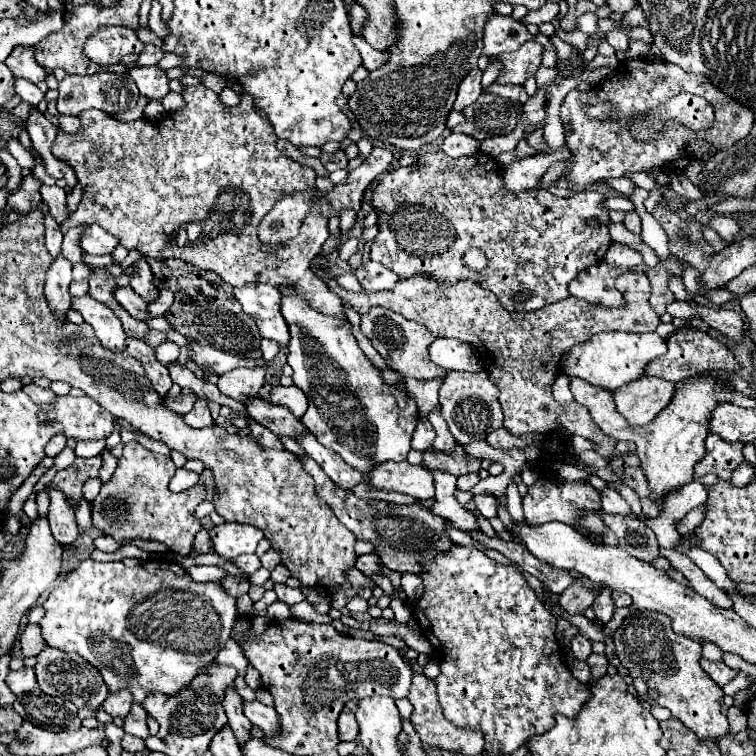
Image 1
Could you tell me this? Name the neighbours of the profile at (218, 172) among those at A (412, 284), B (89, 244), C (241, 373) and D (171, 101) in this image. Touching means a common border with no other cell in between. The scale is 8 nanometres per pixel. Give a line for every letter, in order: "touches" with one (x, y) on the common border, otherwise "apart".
A: touches (333, 291)
B: touches (104, 230)
C: apart
D: touches (178, 108)

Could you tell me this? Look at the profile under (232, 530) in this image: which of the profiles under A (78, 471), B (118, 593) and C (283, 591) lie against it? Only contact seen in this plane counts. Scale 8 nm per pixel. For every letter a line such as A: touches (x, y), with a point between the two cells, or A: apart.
A: apart
B: apart
C: apart

